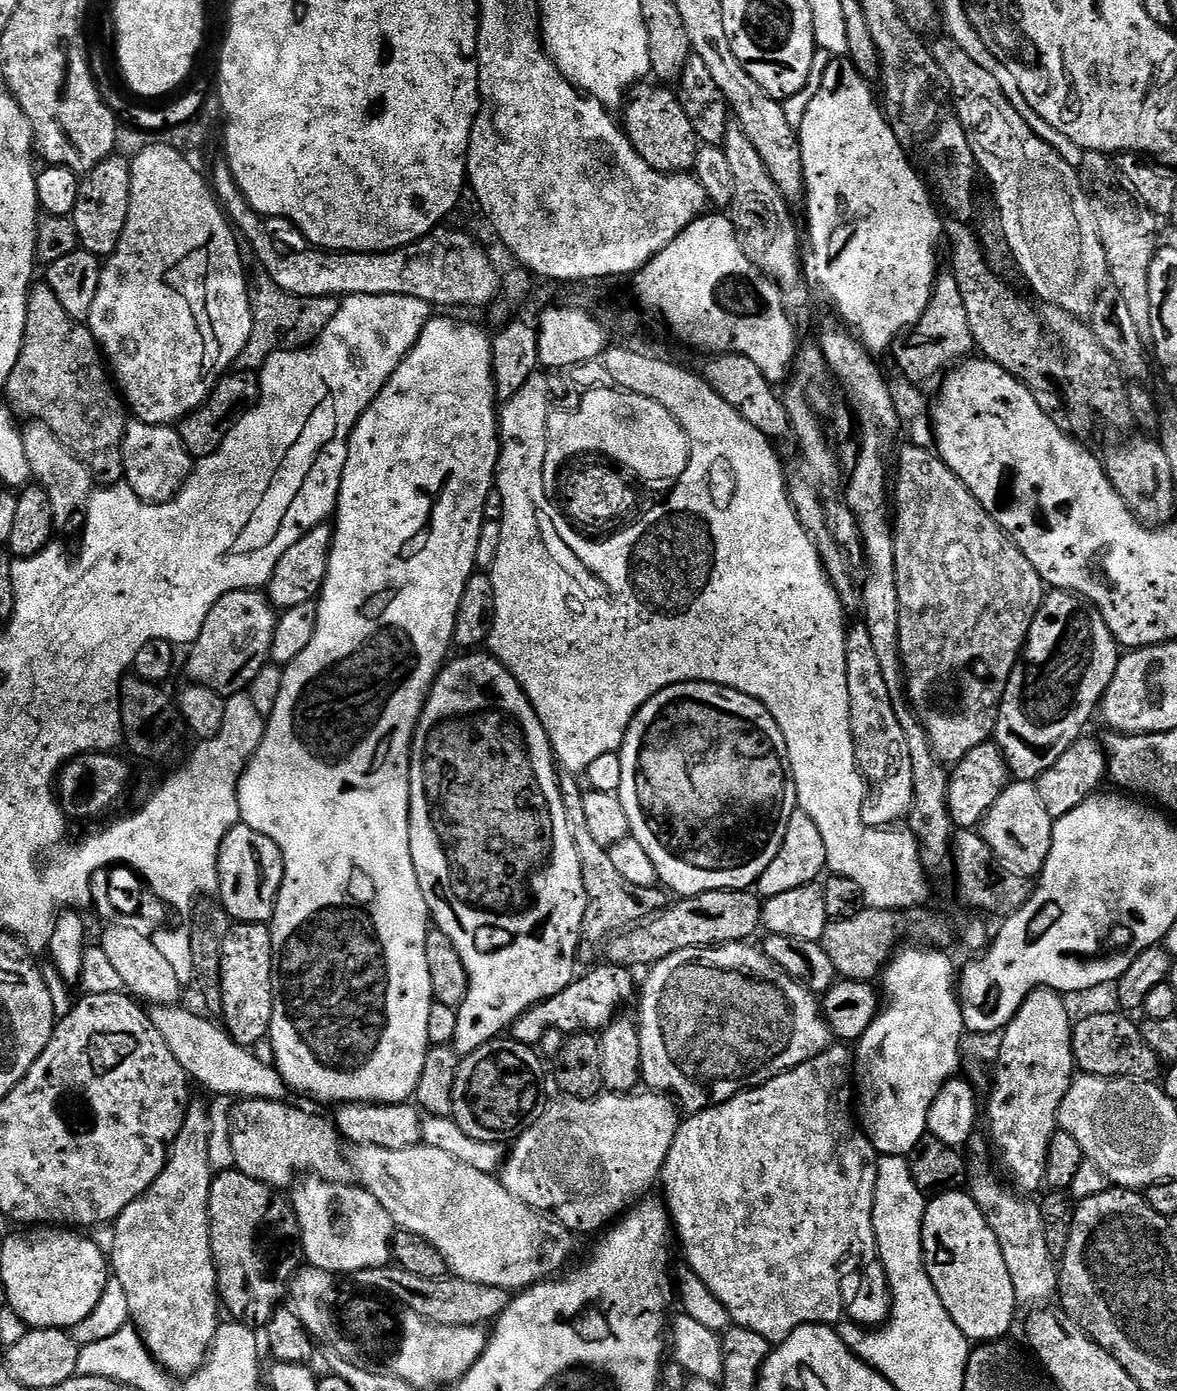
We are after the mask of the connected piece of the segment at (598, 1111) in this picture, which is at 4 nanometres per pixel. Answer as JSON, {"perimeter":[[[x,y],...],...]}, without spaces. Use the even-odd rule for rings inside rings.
{"perimeter":[[[651,1090],[645,1091],[645,1093],[645,1096],[640,1096],[641,1094],[601,1094],[595,1096],[593,1100],[560,1098],[557,1104],[549,1103],[544,1111],[540,1113],[540,1117],[534,1122],[534,1126],[530,1126],[530,1130],[526,1130],[522,1135],[516,1137],[511,1145],[502,1169],[504,1188],[510,1190],[510,1194],[514,1194],[514,1198],[518,1198],[536,1212],[555,1220],[556,1223],[573,1234],[596,1231],[596,1233],[599,1233],[605,1226],[611,1225],[617,1217],[627,1213],[647,1193],[644,1191],[652,1183],[655,1185],[659,1181],[660,1171],[664,1168],[666,1158],[670,1154],[670,1146],[674,1142],[676,1131],[680,1129],[682,1116],[677,1105],[667,1095],[657,1094]]]}

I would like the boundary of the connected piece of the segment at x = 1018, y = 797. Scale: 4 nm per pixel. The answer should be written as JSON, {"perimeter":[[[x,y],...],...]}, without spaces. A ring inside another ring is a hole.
{"perimeter":[[[1012,782],[986,814],[982,835],[996,859],[1011,872],[1036,878],[1044,869],[1044,863],[1050,854],[1053,823],[1054,817],[1043,805],[1042,794],[1038,794],[1035,783]]]}

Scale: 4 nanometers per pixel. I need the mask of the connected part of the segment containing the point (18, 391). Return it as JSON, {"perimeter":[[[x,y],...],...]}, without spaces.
{"perimeter":[[[46,282],[33,283],[28,289],[24,341],[18,354],[18,362],[8,379],[6,395],[6,404],[21,421],[50,426],[56,437],[87,463],[97,485],[111,486],[124,480],[124,455],[120,448],[124,445],[124,431],[130,422],[126,415],[126,405],[117,385],[110,379],[100,345],[92,337],[92,329],[87,323],[66,314],[62,302],[58,302],[54,290],[50,290]]]}

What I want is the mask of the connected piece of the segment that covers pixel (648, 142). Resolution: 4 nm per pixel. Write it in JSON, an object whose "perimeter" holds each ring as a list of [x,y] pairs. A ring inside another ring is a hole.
{"perimeter":[[[648,86],[637,87],[623,105],[624,133],[637,154],[650,162],[654,170],[669,174],[691,173],[696,162],[698,141],[694,126],[690,126],[690,118],[686,118],[686,110],[680,104],[679,95],[673,89],[671,92],[668,86],[644,87]]]}

